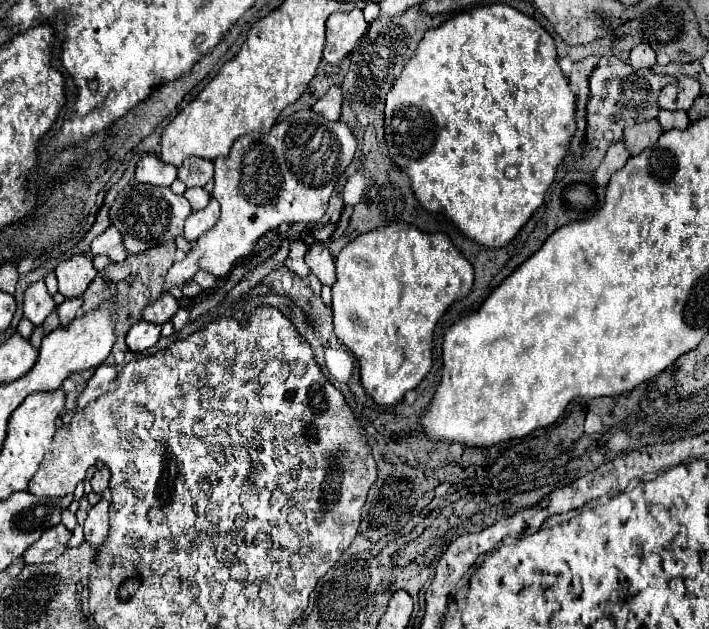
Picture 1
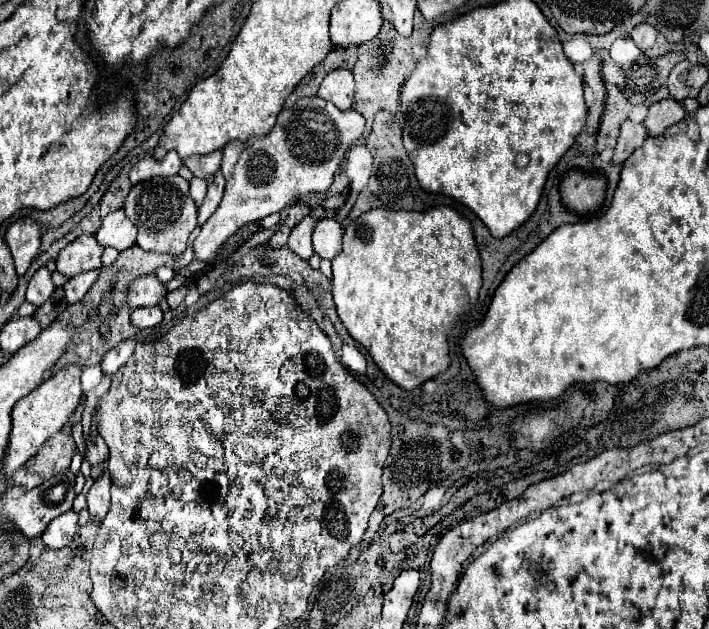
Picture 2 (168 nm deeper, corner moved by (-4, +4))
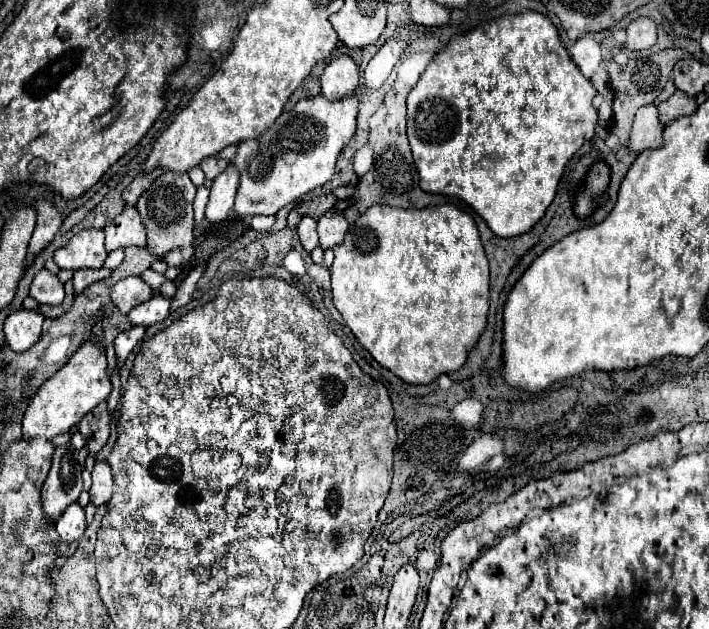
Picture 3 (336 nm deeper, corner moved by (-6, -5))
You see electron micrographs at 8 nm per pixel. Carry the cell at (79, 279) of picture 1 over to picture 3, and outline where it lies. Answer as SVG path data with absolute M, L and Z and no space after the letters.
M86 229L74 235L68 245L54 253L54 263L60 269L100 269L108 253L104 249L104 231Z

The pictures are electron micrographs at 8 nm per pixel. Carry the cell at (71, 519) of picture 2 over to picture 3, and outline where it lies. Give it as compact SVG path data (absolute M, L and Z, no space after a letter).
M74 503L70 505L64 515L54 523L56 531L58 531L58 537L60 541L66 541L66 543L72 543L72 541L78 541L82 535L84 535L84 529L86 529L86 521L84 521L84 509Z

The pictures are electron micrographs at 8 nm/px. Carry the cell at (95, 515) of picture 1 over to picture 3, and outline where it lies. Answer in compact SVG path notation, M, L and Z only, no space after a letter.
M96 463L92 471L92 489L90 489L90 501L94 507L108 505L112 497L112 473L108 463Z

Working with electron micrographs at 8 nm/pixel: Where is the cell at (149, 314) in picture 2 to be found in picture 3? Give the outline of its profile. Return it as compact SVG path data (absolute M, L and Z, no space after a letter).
M154 295L150 301L140 303L128 313L128 319L132 325L144 325L150 327L154 323L162 323L170 313L170 299L162 295Z

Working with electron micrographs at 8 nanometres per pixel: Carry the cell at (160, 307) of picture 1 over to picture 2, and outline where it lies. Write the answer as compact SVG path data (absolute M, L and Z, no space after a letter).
M154 274L138 276L128 286L128 304L130 304L130 308L158 304L164 296L166 296L166 288Z

